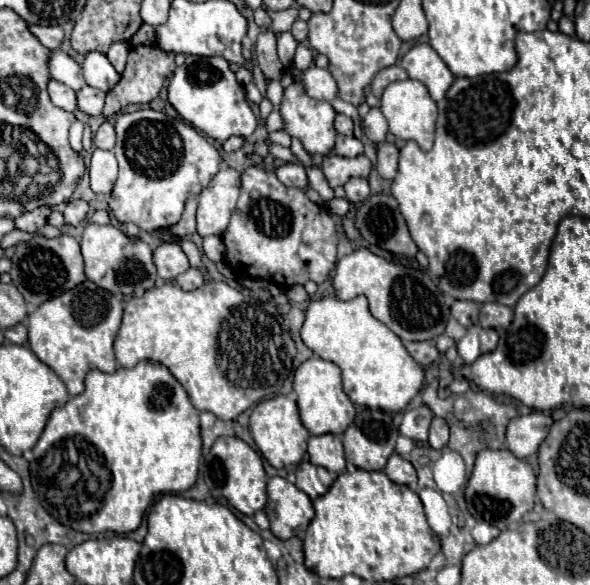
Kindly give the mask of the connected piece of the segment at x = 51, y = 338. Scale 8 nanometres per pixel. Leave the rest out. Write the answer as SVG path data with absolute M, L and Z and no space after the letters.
M86 280L78 288L64 292L44 304L28 316L28 346L32 352L50 366L66 384L70 396L78 396L84 390L84 378L88 370L116 372L114 338L122 322L122 302L112 294Z

